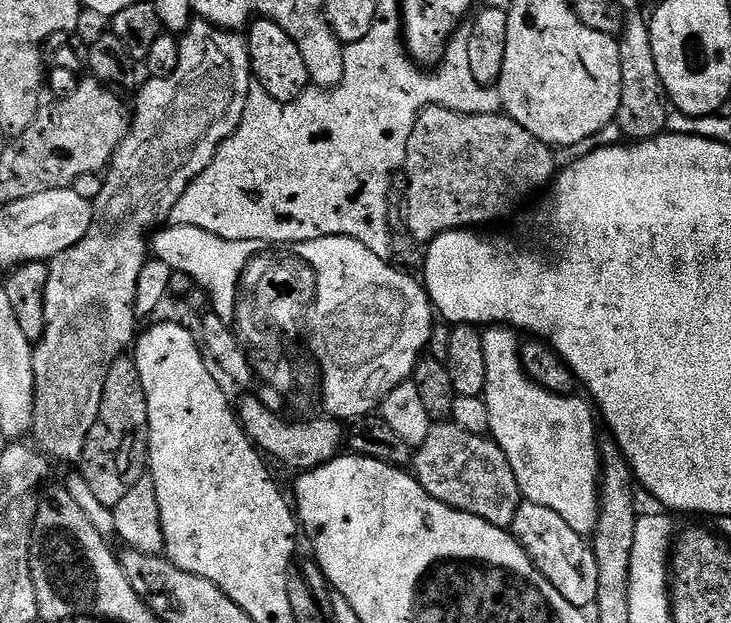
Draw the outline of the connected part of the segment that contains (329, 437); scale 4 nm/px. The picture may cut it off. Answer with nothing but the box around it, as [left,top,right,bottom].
[238,394,346,473]

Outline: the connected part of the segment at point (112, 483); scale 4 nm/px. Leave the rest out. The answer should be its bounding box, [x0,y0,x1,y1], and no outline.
[82,359,148,509]

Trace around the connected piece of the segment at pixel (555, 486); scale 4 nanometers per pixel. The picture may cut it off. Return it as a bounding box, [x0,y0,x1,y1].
[482,326,602,537]

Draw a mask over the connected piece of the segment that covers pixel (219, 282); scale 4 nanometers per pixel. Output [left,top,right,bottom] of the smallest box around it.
[150,224,268,322]

